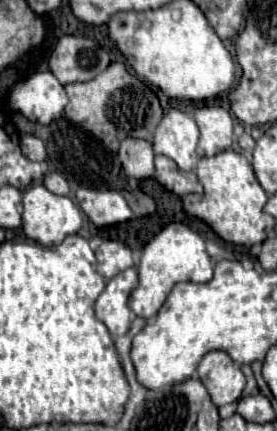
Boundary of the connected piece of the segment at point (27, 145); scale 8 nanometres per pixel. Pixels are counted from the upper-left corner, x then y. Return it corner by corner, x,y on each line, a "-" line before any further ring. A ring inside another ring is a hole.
24,135
22,141
20,141
20,145
22,145
22,151
24,151
24,155
26,155
28,159
32,159
32,161
44,161
44,159
46,159
44,143
42,143
38,137
34,137
34,135

